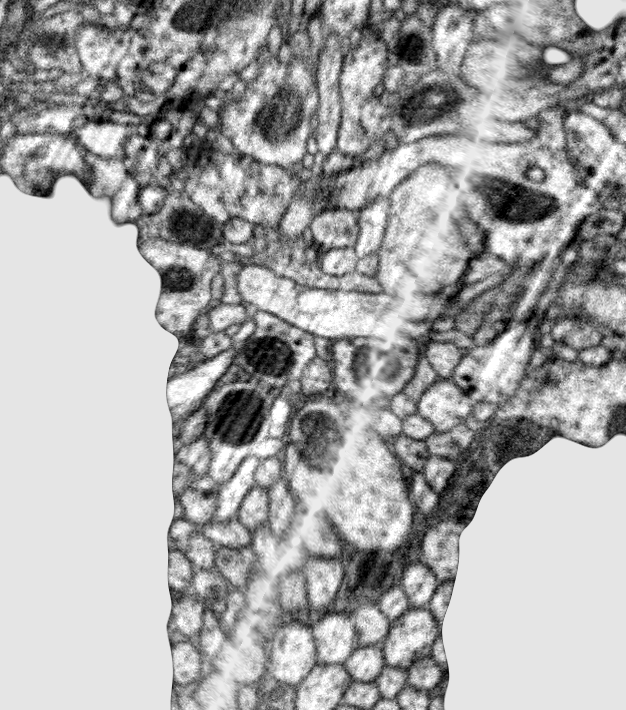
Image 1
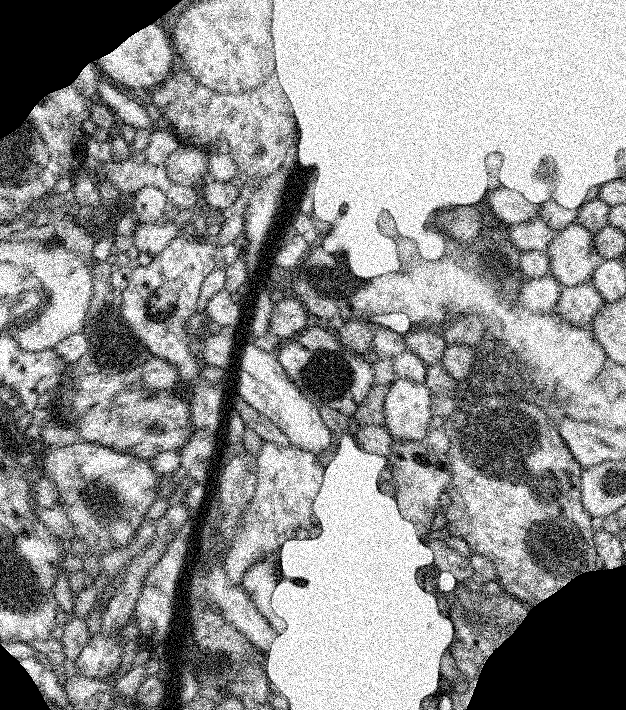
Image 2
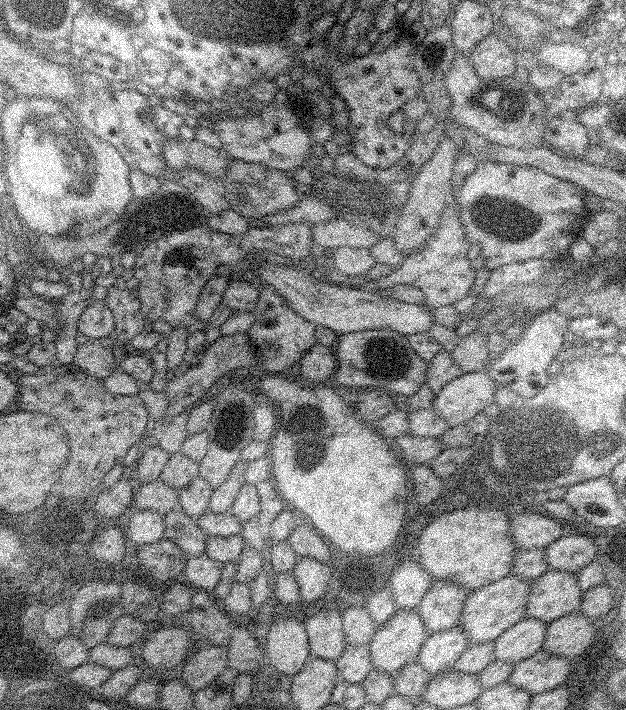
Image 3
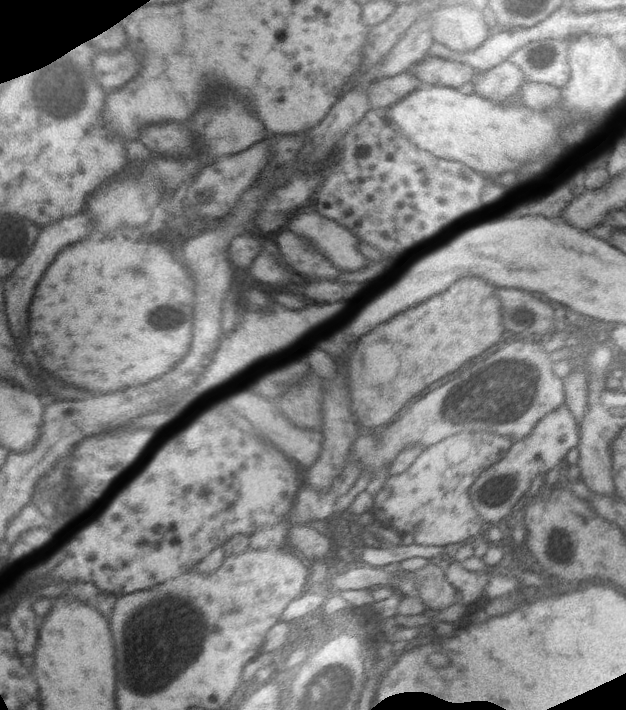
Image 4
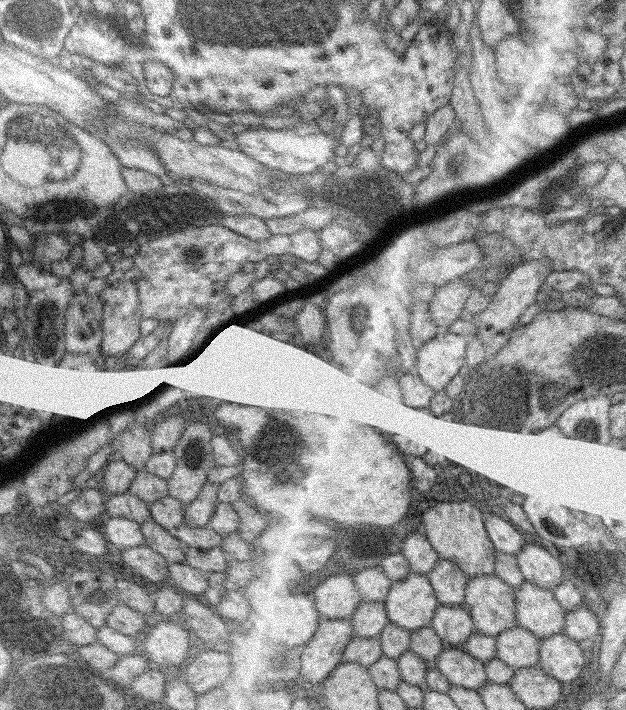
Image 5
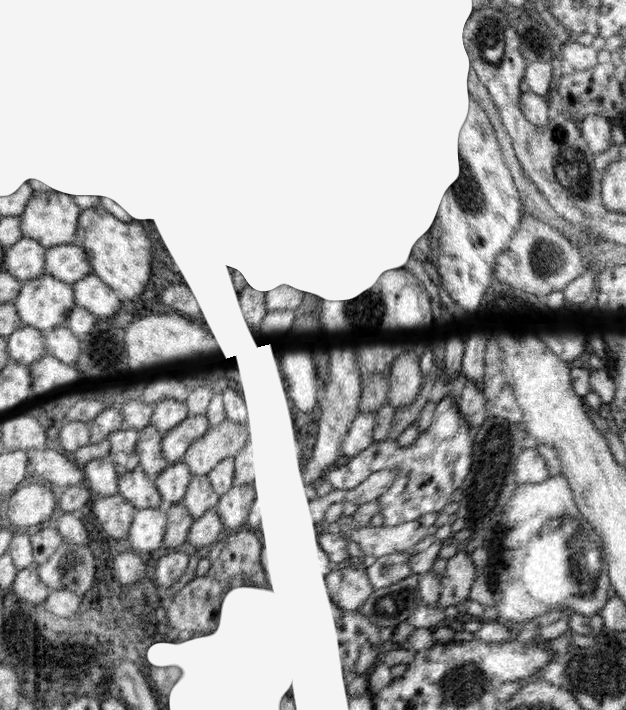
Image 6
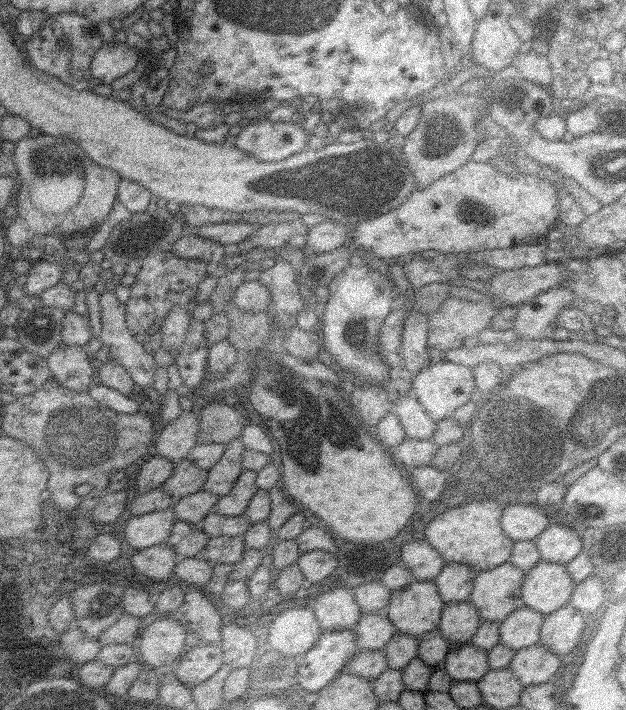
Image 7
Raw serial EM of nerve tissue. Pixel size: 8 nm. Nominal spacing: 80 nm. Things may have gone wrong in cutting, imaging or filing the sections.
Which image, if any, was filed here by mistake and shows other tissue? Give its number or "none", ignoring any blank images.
4

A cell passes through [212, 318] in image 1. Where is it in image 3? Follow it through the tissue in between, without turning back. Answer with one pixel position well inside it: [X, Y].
[240, 296]

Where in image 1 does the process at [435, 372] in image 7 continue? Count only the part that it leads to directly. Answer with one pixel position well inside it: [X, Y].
[446, 402]

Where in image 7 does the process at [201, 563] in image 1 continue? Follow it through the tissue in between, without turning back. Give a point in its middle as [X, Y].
[189, 542]

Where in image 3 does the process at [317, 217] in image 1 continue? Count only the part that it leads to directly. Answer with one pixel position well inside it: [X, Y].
[338, 233]

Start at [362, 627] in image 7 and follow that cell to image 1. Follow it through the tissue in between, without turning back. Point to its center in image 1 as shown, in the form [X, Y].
[365, 665]

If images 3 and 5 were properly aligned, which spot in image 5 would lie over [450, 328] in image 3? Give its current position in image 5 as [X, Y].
[425, 283]

